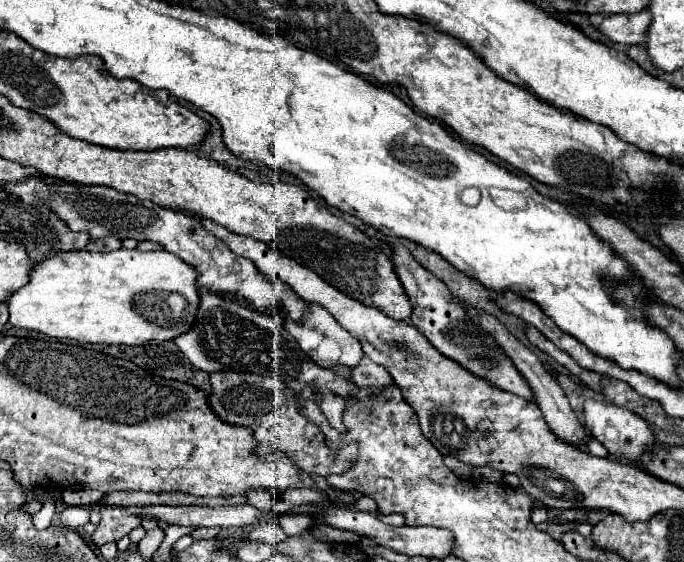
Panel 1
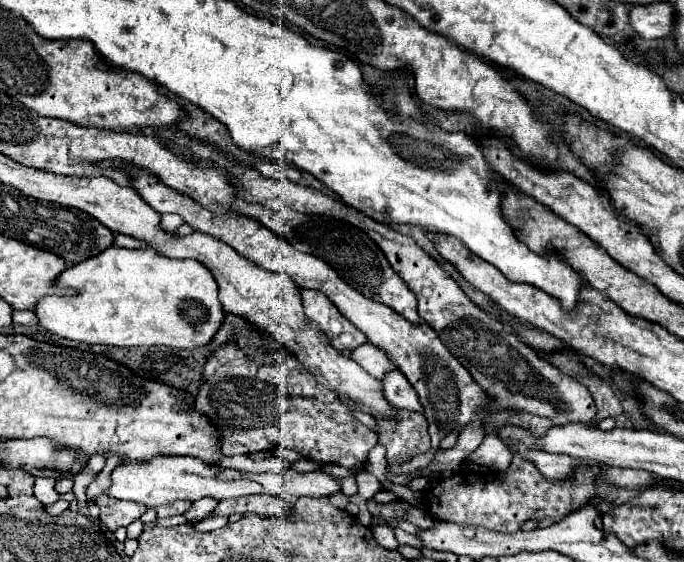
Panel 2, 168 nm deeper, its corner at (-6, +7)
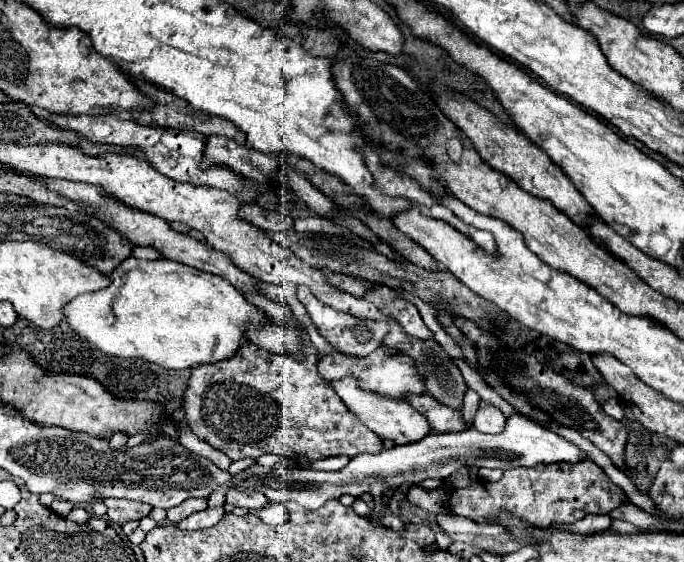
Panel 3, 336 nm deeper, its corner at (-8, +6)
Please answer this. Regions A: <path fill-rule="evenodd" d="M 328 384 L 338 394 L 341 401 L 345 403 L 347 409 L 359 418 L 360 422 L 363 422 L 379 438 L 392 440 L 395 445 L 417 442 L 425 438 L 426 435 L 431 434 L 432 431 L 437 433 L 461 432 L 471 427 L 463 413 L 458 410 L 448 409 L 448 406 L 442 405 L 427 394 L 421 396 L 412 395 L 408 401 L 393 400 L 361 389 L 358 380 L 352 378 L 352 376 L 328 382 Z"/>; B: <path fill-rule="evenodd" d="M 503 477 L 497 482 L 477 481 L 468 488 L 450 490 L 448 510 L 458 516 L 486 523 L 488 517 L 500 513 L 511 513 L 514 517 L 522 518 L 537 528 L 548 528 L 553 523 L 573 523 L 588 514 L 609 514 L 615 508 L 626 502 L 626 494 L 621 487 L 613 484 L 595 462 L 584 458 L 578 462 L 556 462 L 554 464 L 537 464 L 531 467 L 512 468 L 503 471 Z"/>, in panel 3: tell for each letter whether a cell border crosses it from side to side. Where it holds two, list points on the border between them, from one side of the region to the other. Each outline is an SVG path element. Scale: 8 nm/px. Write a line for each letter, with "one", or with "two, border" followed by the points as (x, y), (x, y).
A: two, border (407, 403), (418, 409), (426, 417), (432, 430)
B: one

